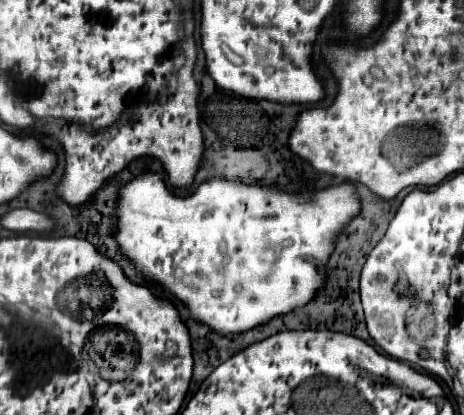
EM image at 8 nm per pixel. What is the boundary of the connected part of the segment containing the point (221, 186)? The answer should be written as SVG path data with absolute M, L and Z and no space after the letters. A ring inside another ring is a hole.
M142 173L138 177L134 177L130 183L126 183L124 187L120 187L118 191L118 201L114 207L114 239L116 245L122 253L122 257L126 257L138 271L140 275L158 285L162 291L170 291L176 299L180 299L188 309L190 309L190 317L208 325L212 331L216 331L218 335L238 335L244 331L250 331L258 325L266 325L270 319L286 315L290 311L294 311L296 307L304 307L306 303L310 303L316 293L326 287L326 275L322 273L322 267L328 263L334 245L336 245L336 237L342 233L342 229L350 223L350 219L358 217L362 209L360 197L356 193L354 183L332 183L320 191L310 191L310 193L286 193L284 189L276 187L276 185L260 185L260 183L242 183L240 179L226 179L226 177L212 177L206 179L204 183L200 183L200 187L190 195L190 197L178 197L176 193L172 193L172 189L168 189L166 181L158 175L158 173Z

